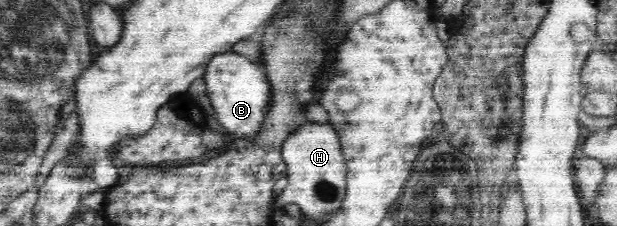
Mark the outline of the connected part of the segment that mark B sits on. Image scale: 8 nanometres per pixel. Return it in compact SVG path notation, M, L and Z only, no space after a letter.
M230 50L212 56L202 77L218 123L236 138L256 136L272 102L272 89L263 65Z

